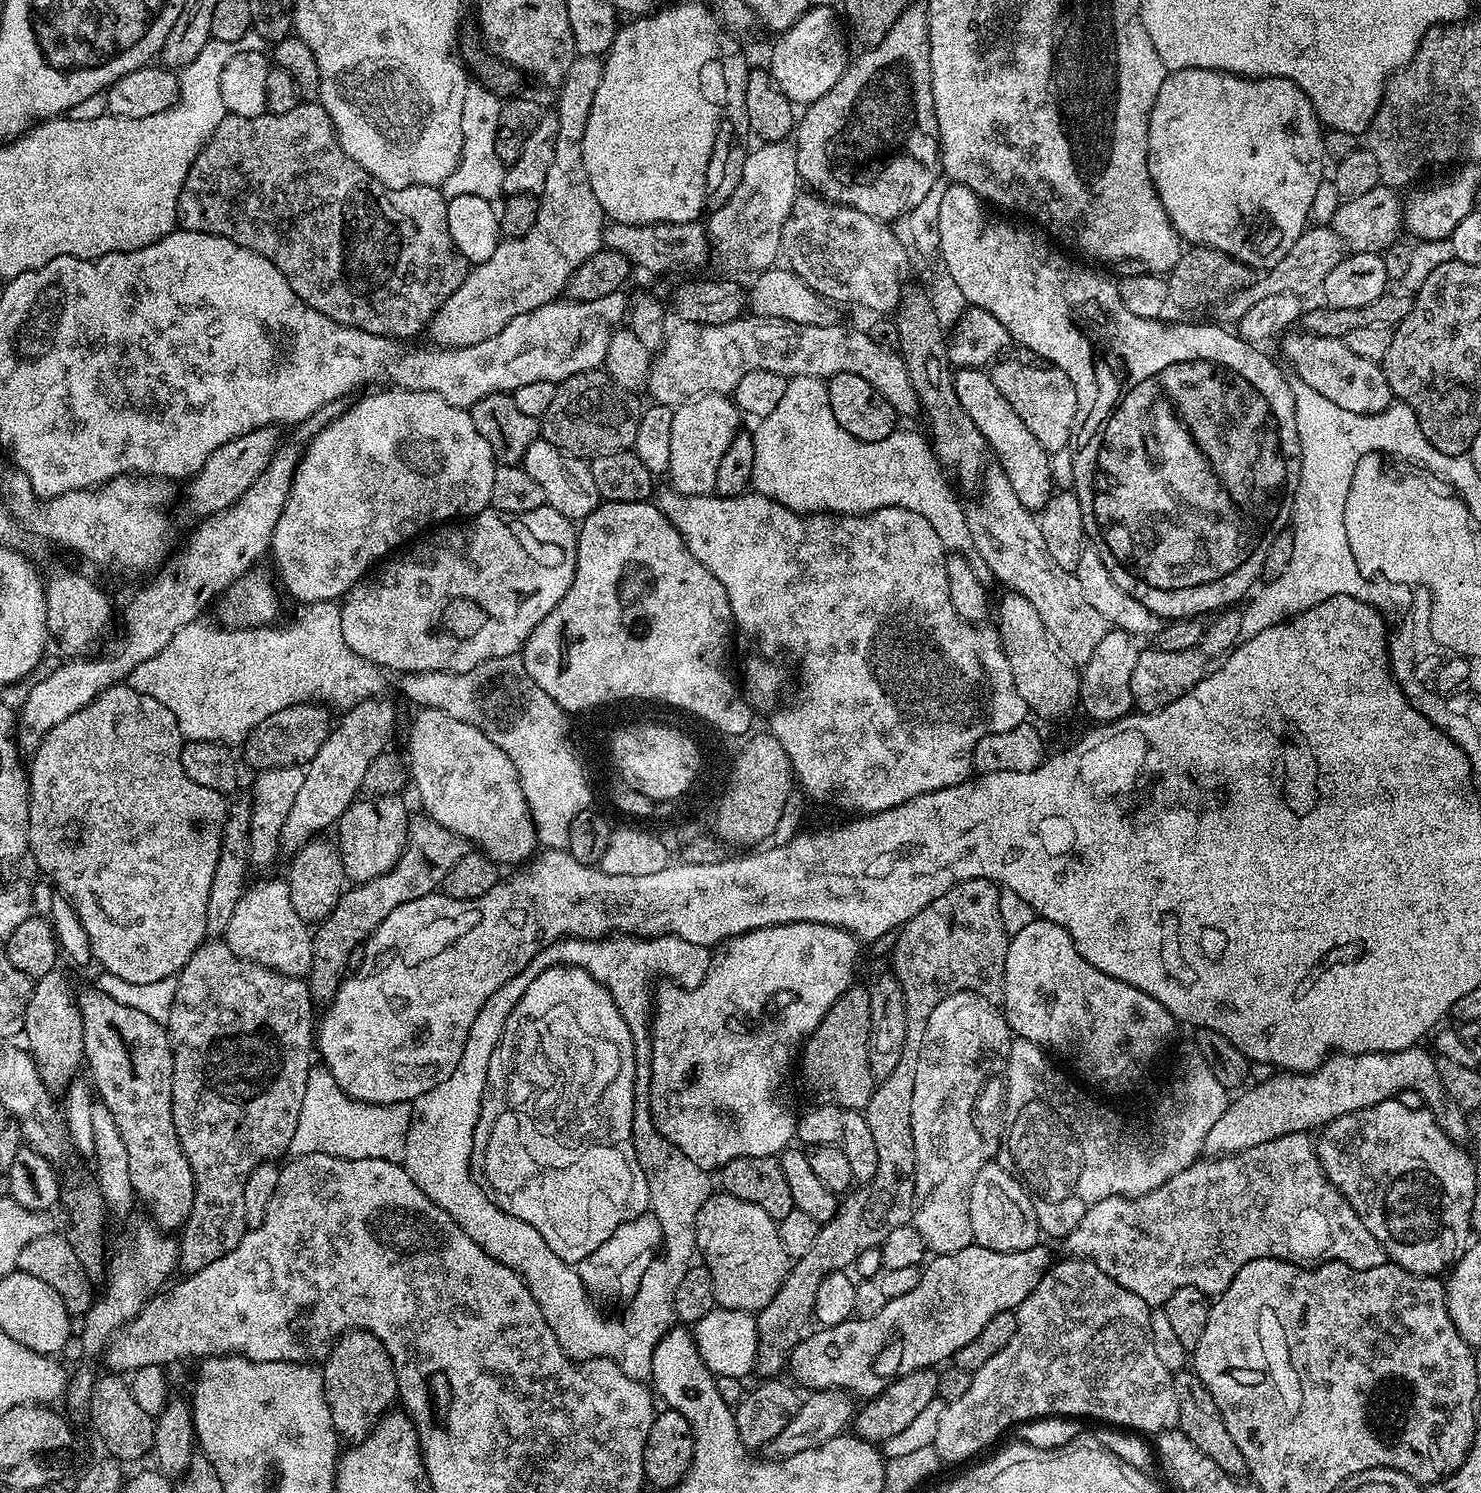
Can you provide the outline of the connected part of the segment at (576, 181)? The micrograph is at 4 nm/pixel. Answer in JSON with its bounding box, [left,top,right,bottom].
[426,55,606,348]

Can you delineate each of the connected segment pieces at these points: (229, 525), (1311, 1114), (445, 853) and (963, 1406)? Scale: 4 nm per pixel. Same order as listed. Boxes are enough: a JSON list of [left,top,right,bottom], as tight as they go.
[[15,444,302,753],[1203,1046,1448,1158],[306,814,470,1001],[934,1258,1180,1465]]

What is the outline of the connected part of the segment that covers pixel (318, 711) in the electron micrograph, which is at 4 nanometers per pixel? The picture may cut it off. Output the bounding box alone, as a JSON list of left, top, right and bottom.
[242,702,334,770]

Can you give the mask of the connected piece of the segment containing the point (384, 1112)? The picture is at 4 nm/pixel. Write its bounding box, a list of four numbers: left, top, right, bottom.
[291,1066,412,1164]

